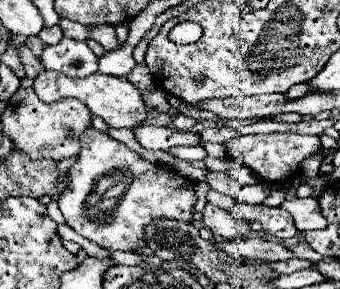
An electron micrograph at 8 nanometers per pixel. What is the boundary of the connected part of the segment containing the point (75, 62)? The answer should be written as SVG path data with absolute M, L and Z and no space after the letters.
M62 39L56 45L44 47L40 61L46 69L58 71L66 77L86 77L98 71L98 57L84 41Z

